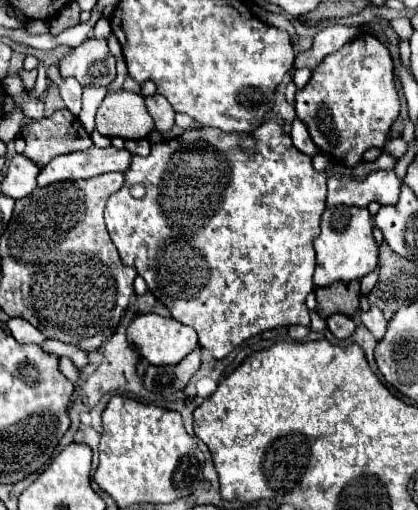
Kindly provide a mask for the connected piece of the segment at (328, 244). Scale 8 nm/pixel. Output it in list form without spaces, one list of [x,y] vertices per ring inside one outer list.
[[[336,205],[322,213],[322,233],[314,241],[316,249],[316,273],[314,285],[328,287],[332,283],[348,283],[354,279],[362,279],[372,273],[378,265],[378,245],[372,237],[372,217],[366,207],[356,205]]]

